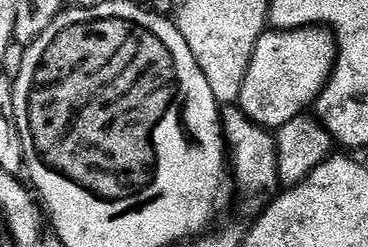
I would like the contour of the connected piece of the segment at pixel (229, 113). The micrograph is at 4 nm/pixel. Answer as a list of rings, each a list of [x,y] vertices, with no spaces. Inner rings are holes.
[[[230,106],[221,113],[222,130],[228,145],[228,164],[232,169],[232,180],[238,183],[242,200],[261,209],[279,191],[278,141],[269,131],[250,121],[238,106]]]

